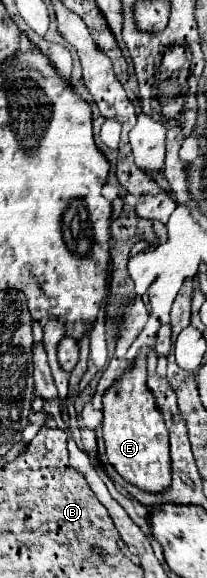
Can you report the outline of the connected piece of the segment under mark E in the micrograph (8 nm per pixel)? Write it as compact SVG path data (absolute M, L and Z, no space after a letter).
M141 348L139 356L133 362L133 368L123 374L119 382L115 382L107 394L103 396L103 442L107 450L107 460L109 464L117 470L121 478L125 478L129 484L137 486L139 490L145 490L149 494L161 494L171 486L171 456L169 456L169 432L165 428L163 416L159 410L155 410L155 398L151 390L145 384L145 366L147 366L147 350L151 348Z

